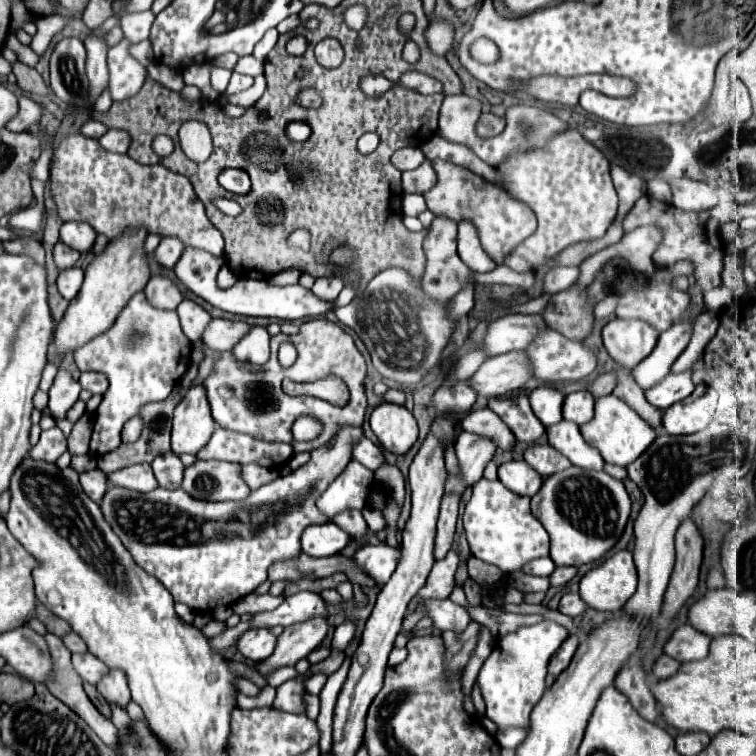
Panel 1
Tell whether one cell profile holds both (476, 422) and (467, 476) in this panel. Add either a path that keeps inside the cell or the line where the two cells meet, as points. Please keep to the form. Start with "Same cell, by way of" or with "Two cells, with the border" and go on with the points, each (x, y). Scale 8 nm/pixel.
Two cells, with the border (460, 430), (466, 432), (470, 431), (471, 433), (479, 434), (480, 436), (485, 436), (487, 439), (493, 440), (496, 443), (497, 449)

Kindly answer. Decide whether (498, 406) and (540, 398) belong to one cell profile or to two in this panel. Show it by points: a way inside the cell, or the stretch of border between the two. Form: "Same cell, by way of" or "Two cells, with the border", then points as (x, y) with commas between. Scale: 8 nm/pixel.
Two cells, with the border (529, 395), (529, 403), (531, 409), (534, 411), (536, 418), (538, 418), (538, 420), (540, 420), (540, 422), (542, 422), (542, 424), (547, 429)

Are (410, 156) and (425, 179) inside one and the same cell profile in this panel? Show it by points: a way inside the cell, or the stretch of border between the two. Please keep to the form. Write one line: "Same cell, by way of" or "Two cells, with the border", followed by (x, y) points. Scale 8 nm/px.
Two cells, with the border (401, 173), (410, 170), (416, 170), (416, 168), (422, 167), (422, 164), (425, 164), (425, 161), (427, 159)

